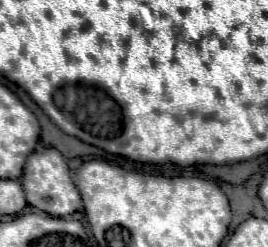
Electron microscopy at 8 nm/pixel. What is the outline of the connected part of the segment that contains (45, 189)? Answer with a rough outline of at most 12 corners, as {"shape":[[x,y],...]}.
{"shape":[[57,149],[27,157],[27,203],[65,217],[83,209]]}

